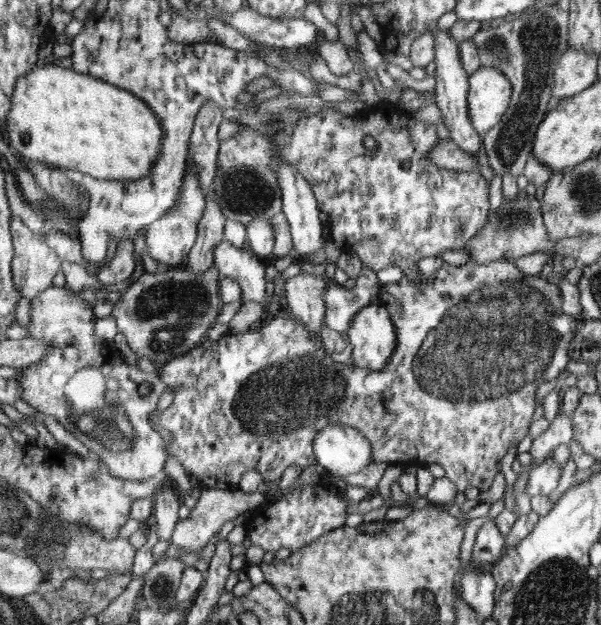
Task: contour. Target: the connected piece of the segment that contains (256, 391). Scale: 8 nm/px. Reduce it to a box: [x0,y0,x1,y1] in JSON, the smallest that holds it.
[148,260,580,495]

